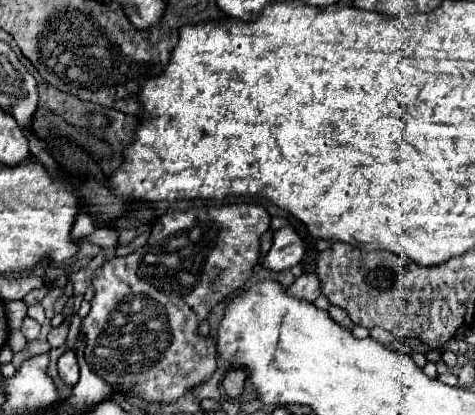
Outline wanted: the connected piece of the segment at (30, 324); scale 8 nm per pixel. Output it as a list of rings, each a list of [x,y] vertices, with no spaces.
[[[26,318],[24,324],[22,324],[22,332],[26,336],[26,340],[34,340],[38,334],[40,334],[40,324],[32,318]]]

